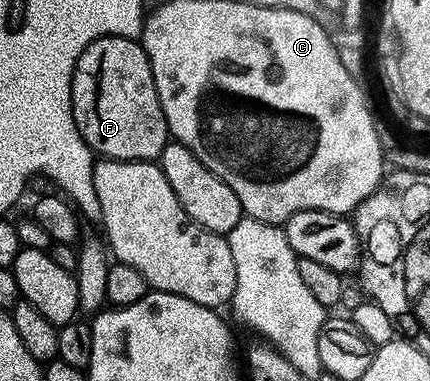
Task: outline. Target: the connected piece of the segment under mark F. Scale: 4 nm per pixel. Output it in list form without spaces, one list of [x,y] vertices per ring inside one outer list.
[[[103,37],[78,59],[72,80],[72,100],[76,126],[82,139],[92,148],[93,154],[113,161],[156,161],[160,152],[170,144],[168,124],[158,101],[154,75],[150,71],[150,59],[143,44],[130,37]]]

